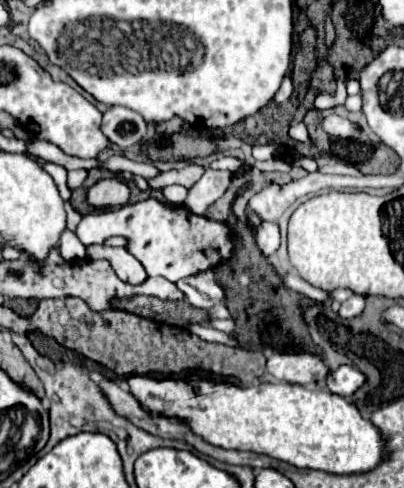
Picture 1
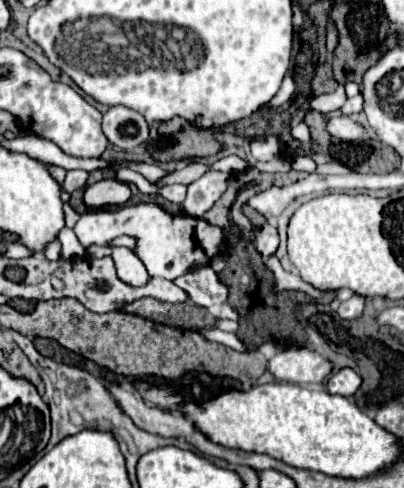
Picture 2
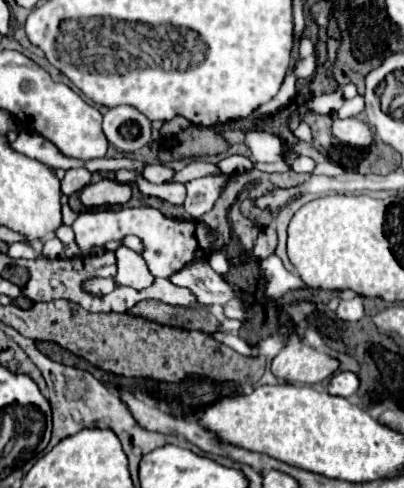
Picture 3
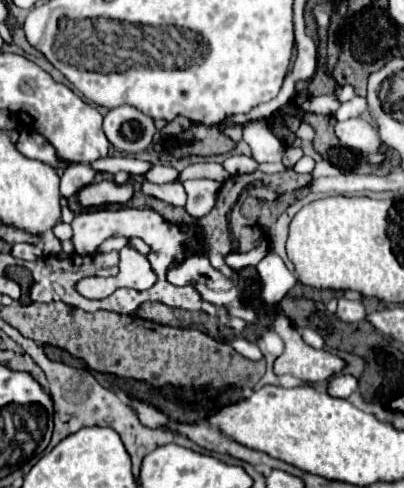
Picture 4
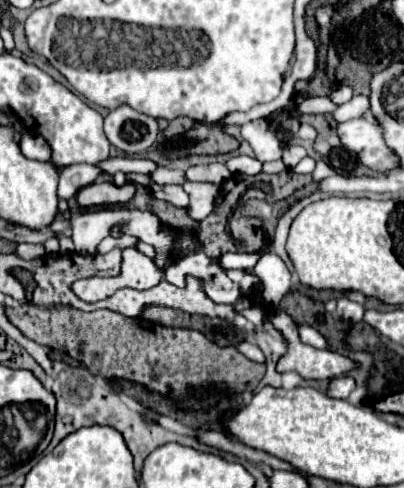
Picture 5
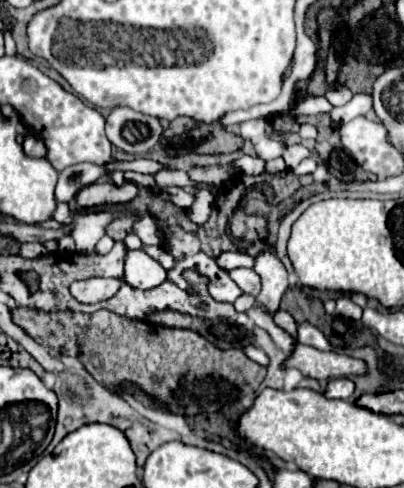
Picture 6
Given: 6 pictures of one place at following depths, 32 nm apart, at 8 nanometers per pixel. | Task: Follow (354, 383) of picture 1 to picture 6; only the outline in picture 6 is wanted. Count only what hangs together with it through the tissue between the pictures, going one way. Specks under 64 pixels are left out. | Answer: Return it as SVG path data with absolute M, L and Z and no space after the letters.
M336 378L330 380L324 392L328 398L340 398L340 400L348 400L354 394L354 382L348 378Z

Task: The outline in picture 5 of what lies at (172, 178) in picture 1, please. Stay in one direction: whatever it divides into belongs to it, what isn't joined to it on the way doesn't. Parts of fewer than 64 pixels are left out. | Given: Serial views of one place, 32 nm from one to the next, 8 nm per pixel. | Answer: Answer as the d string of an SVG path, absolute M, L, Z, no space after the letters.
M206 164L206 166L192 166L186 170L186 178L192 182L212 182L212 184L222 184L228 180L230 170L224 164Z

